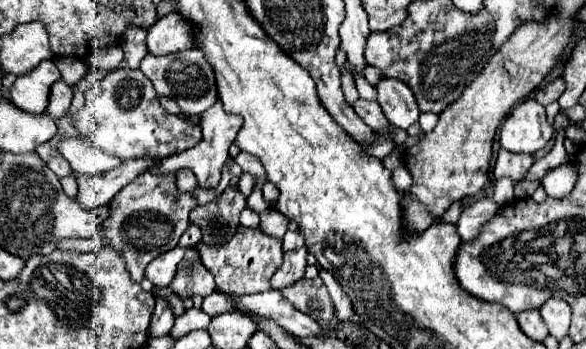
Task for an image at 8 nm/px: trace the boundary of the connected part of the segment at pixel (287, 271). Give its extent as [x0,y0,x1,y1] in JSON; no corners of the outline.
[272,247,308,289]

